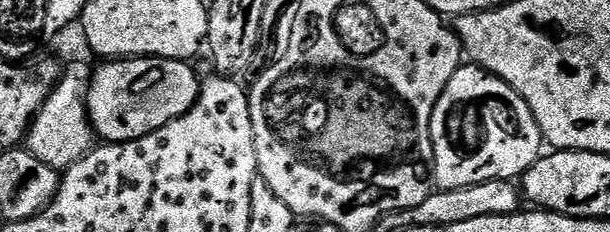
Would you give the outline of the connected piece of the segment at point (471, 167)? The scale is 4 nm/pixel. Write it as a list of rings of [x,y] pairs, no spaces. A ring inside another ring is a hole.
[[[462,64],[456,69],[454,76],[450,76],[450,84],[446,84],[432,113],[430,136],[434,182],[442,190],[466,188],[503,178],[519,179],[540,159],[546,146],[526,100],[522,100],[522,96],[518,96],[518,92],[514,92],[510,84],[475,64]]]

